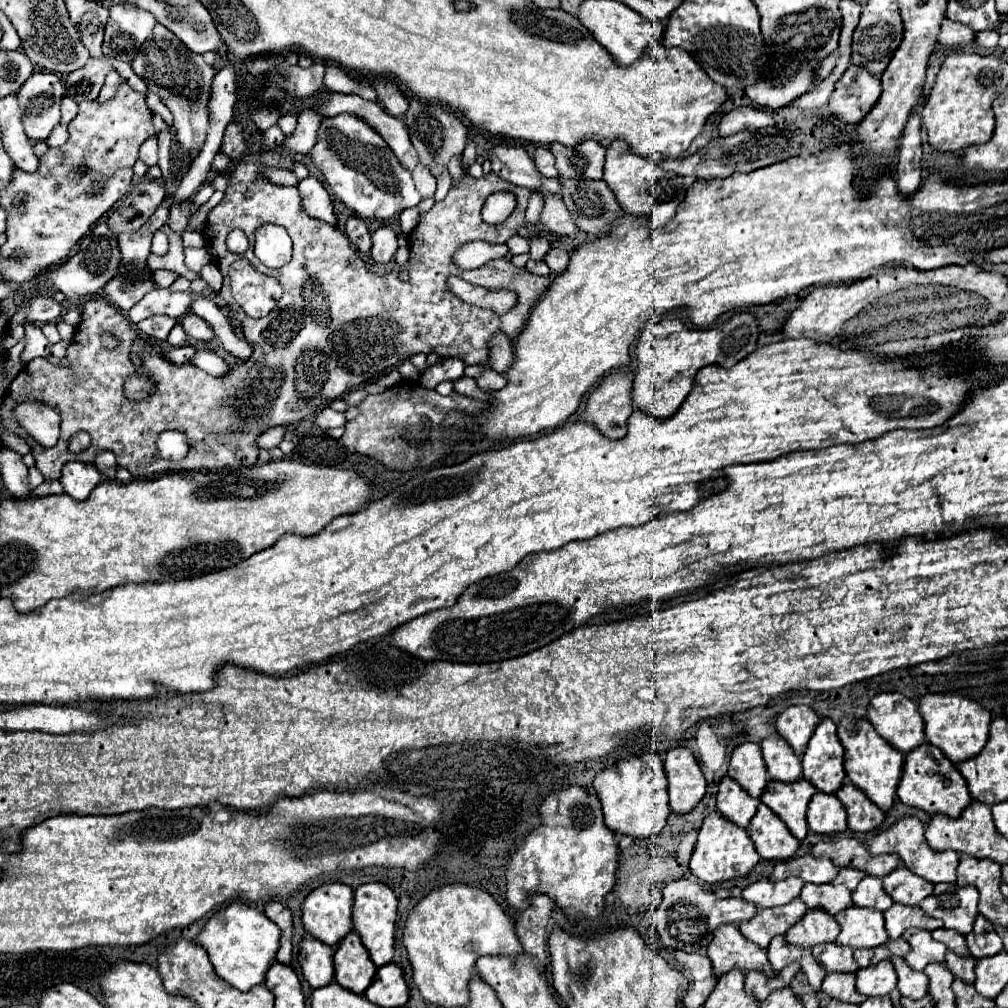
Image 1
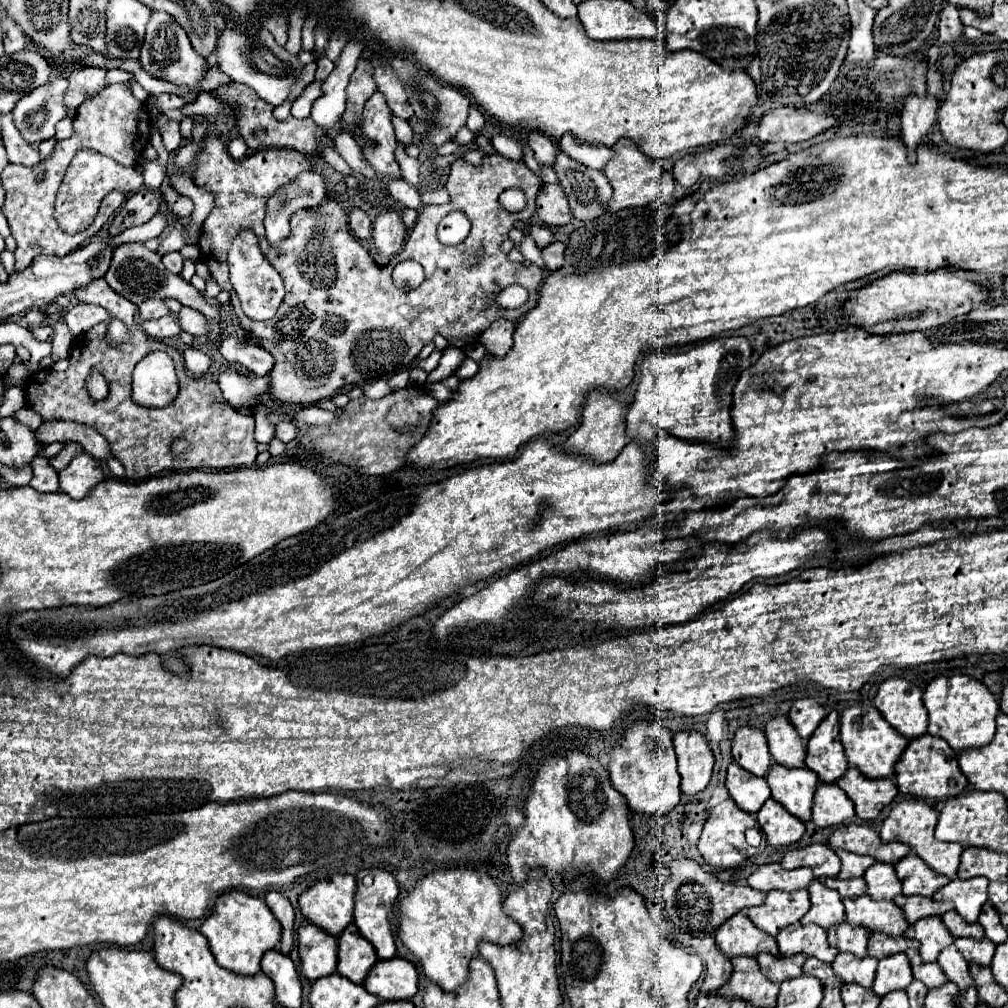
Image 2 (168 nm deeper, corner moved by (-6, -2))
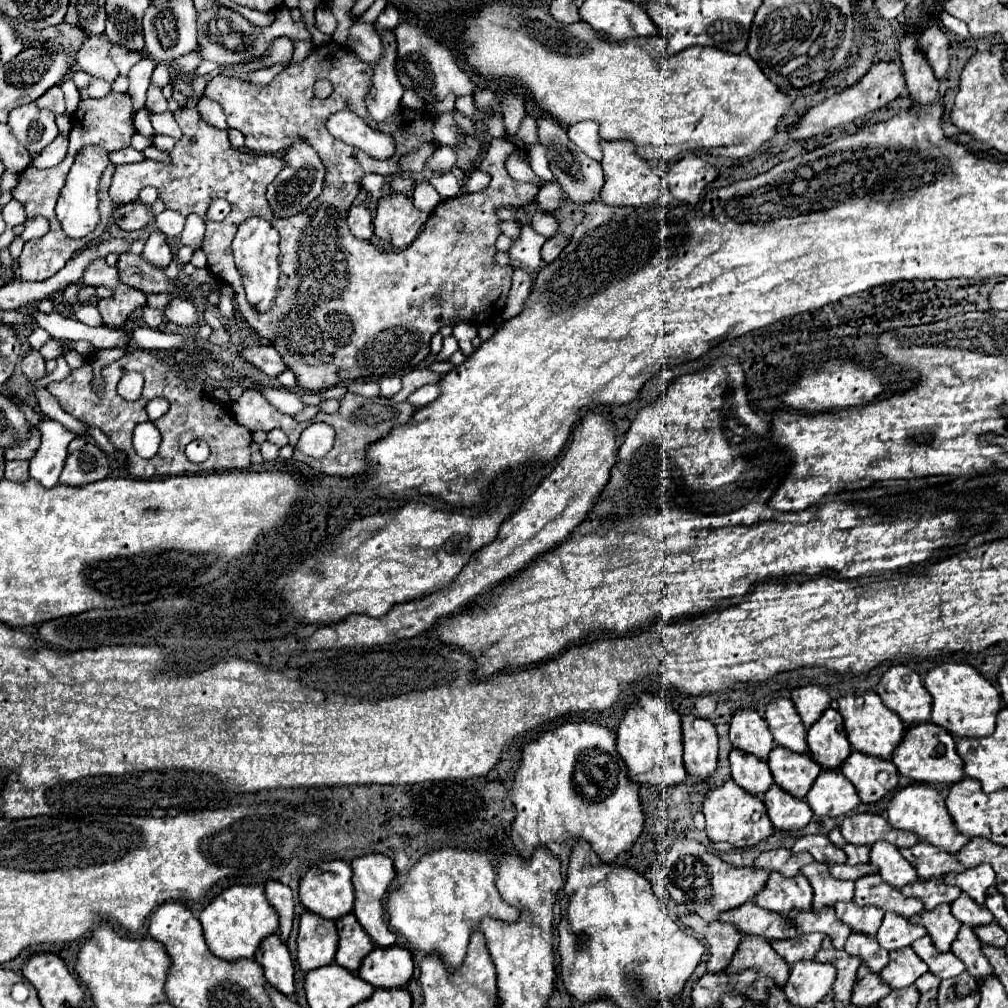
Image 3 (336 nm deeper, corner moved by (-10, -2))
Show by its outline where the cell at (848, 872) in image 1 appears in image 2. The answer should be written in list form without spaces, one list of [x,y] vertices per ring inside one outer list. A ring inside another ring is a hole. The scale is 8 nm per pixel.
[[[838,849],[836,853],[838,853],[838,857],[842,859],[842,869],[840,869],[840,873],[838,873],[838,879],[864,877],[866,869],[876,863],[876,861],[872,861],[872,857],[866,857],[866,855],[848,853],[848,851],[842,851],[842,849]]]

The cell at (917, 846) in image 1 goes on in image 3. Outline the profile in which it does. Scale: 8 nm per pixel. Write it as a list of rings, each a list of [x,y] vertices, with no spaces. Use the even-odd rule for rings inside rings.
[[[914,783],[914,785],[908,785],[900,791],[896,791],[896,795],[888,803],[888,821],[892,827],[902,829],[902,831],[912,831],[922,841],[928,841],[936,847],[942,847],[952,855],[956,855],[968,843],[968,837],[958,833],[956,825],[952,825],[952,817],[944,805],[944,797],[932,785]]]

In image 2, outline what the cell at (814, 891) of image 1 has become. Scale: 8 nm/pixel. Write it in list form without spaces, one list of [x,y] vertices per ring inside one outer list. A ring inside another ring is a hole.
[[[820,877],[818,881],[822,885],[826,885],[826,887],[830,887],[830,889],[836,889],[842,899],[846,899],[846,897],[860,897],[860,895],[866,893],[866,881],[864,879],[842,881],[842,879],[832,879],[832,877]]]

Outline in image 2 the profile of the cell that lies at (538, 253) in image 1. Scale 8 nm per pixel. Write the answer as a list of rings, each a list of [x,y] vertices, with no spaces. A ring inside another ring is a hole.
[[[534,225],[534,227],[530,229],[530,235],[534,237],[534,241],[536,241],[536,245],[538,245],[540,249],[544,249],[544,247],[550,245],[550,243],[554,243],[552,231],[550,231],[548,227],[544,227],[544,225]]]

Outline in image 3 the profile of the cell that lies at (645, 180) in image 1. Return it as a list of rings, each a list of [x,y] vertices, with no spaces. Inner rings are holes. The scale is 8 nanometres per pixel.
[[[600,141],[602,145],[602,169],[604,169],[604,187],[600,191],[600,199],[606,205],[614,207],[642,207],[654,203],[662,193],[662,177],[654,173],[654,169],[636,155],[636,149],[630,141]]]

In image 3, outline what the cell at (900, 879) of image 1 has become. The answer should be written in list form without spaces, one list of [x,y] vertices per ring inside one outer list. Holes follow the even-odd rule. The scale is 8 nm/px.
[[[920,841],[918,845],[912,845],[908,849],[900,849],[900,853],[916,867],[918,877],[932,879],[932,877],[942,877],[948,871],[964,871],[964,865],[958,863],[956,857],[950,853],[944,853],[944,849],[936,849],[934,845],[928,845]]]

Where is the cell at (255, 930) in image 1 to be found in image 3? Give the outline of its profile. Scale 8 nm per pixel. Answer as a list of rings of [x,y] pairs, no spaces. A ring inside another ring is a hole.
[[[232,885],[224,889],[200,911],[200,921],[208,949],[226,961],[254,959],[260,941],[278,931],[276,911],[266,901],[262,885]]]

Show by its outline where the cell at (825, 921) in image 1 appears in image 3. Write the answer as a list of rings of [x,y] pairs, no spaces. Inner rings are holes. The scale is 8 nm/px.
[[[812,861],[800,869],[802,875],[810,881],[814,889],[812,909],[820,911],[822,907],[832,907],[838,901],[852,901],[854,897],[854,881],[840,881],[828,873],[828,865]]]

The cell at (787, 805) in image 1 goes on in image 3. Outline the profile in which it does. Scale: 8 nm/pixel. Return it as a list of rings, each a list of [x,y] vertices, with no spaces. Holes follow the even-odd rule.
[[[772,749],[768,755],[774,781],[794,797],[806,797],[818,773],[822,771],[810,753],[788,753],[788,749]]]

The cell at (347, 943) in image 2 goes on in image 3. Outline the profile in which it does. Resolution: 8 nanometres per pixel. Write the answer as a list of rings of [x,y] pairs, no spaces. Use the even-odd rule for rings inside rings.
[[[348,913],[346,917],[336,919],[338,927],[338,951],[336,951],[336,963],[346,967],[348,971],[356,971],[362,963],[362,959],[376,947],[374,941],[364,933],[358,919]]]

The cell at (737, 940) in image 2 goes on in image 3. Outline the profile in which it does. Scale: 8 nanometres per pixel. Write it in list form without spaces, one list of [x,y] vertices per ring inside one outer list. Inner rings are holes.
[[[752,901],[722,913],[718,919],[736,925],[742,935],[762,935],[768,941],[792,939],[796,935],[796,929],[788,925],[788,917],[780,917],[780,913],[768,913],[768,909],[752,905]]]

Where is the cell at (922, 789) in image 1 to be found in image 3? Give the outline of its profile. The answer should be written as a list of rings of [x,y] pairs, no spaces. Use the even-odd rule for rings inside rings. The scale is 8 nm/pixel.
[[[932,721],[920,723],[916,727],[906,727],[904,741],[896,747],[896,753],[892,753],[892,763],[898,767],[898,773],[904,777],[910,777],[918,783],[956,783],[964,777],[962,771],[962,759],[956,753],[956,741],[954,737],[940,729],[938,725],[932,725]]]

